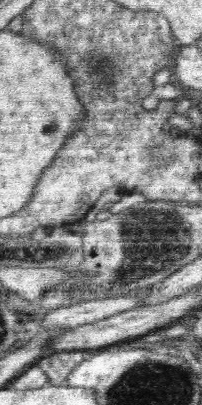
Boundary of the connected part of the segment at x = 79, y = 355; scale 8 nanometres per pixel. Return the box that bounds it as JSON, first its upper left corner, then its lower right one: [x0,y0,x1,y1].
[36,351,89,385]

